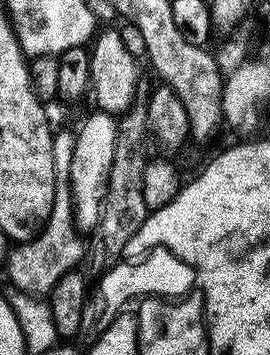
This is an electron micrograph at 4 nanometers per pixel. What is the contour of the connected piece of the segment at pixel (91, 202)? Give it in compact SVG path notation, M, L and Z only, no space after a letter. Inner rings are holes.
M93 110L93 113L81 124L81 129L76 129L75 154L69 171L69 183L73 186L73 215L82 229L96 229L97 223L101 221L101 211L107 198L107 182L111 174L111 162L114 157L116 140L117 120L108 112Z

